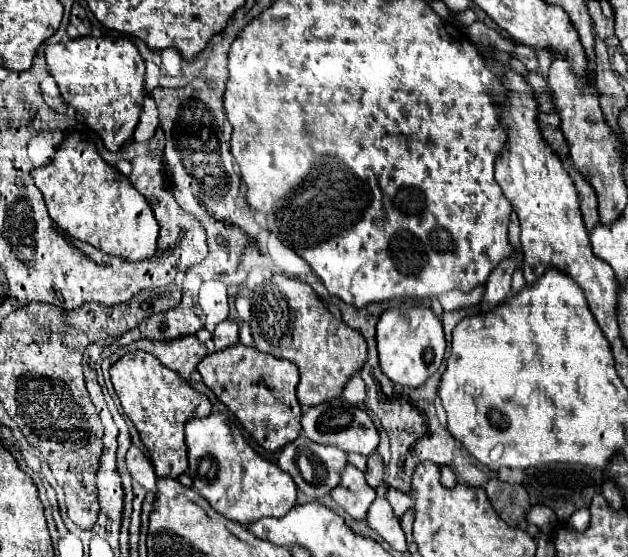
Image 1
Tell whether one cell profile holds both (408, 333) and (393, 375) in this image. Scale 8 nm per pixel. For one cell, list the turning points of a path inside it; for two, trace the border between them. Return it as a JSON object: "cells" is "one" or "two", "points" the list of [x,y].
{"cells":"one","points":[[401,354]]}

